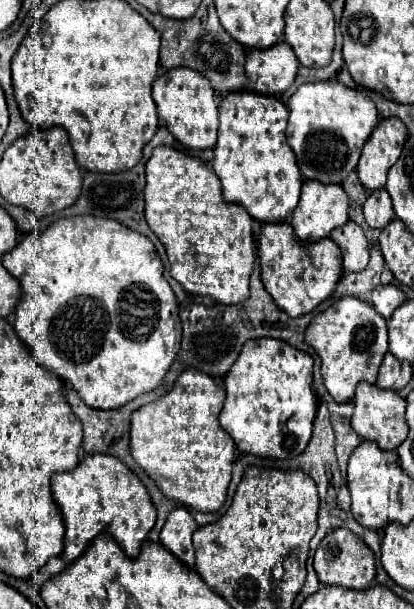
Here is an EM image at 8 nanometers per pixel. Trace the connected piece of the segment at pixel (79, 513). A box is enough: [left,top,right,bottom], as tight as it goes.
[51,454,157,562]

